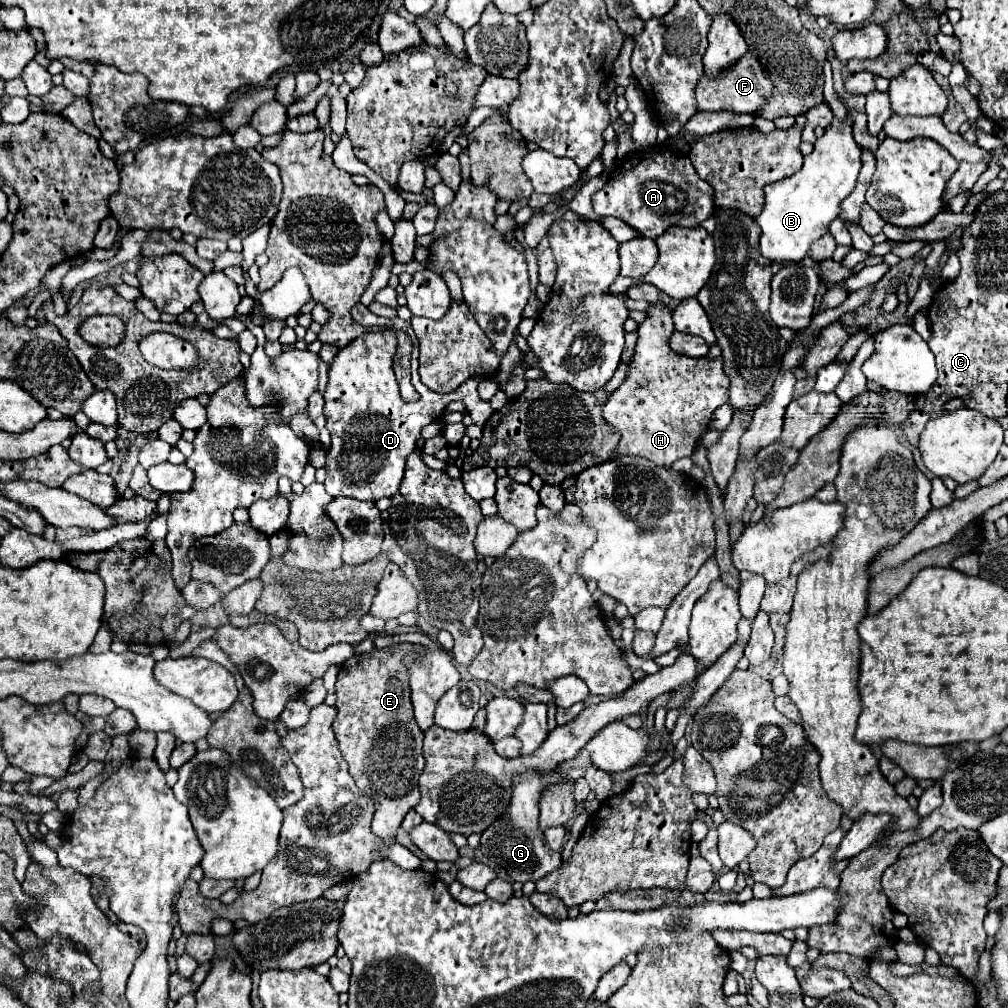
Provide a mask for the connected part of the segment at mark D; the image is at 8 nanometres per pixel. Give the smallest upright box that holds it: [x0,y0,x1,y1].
[324,329,492,501]

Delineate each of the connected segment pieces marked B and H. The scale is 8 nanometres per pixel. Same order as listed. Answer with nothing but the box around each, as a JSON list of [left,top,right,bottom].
[[756,119,860,263],[602,303,728,469]]

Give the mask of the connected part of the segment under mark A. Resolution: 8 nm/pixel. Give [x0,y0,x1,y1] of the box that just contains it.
[592,149,714,239]

